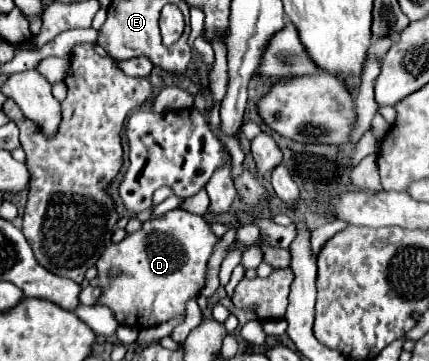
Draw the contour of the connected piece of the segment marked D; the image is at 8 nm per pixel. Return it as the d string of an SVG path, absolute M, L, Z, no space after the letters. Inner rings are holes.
M185 209L167 211L161 217L151 217L143 221L143 227L127 235L123 241L111 243L99 257L99 263L97 263L99 273L91 281L91 285L101 289L99 303L111 307L121 325L145 329L151 325L165 323L171 317L183 315L187 299L201 291L205 283L205 265L215 243L217 243L217 237L213 235L209 223L201 215L189 213Z

